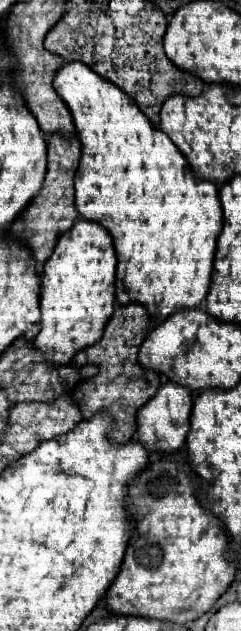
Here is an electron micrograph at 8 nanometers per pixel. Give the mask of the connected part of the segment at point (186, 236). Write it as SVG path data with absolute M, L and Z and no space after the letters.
M66 62L54 76L54 90L70 108L82 144L82 160L74 180L76 208L82 218L102 222L114 240L118 256L118 304L144 304L154 324L162 322L170 312L178 312L178 308L198 306L206 298L210 286L216 238L222 230L218 186L210 180L198 180L176 144L142 116L134 100L116 84L92 72L84 62Z

